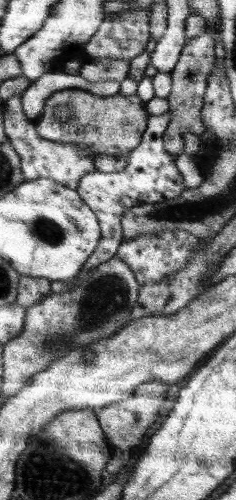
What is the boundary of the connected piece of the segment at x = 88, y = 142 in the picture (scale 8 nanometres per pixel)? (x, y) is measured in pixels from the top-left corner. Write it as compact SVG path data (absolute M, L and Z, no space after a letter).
M64 90L47 99L36 120L39 137L71 145L87 153L126 157L139 145L147 124L147 110L137 95L99 97L81 90Z

